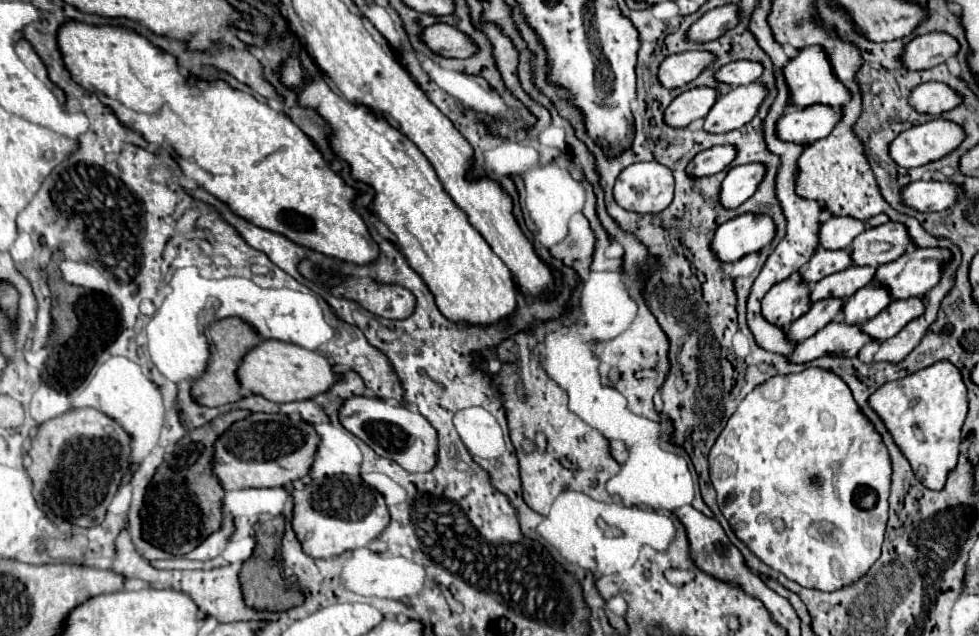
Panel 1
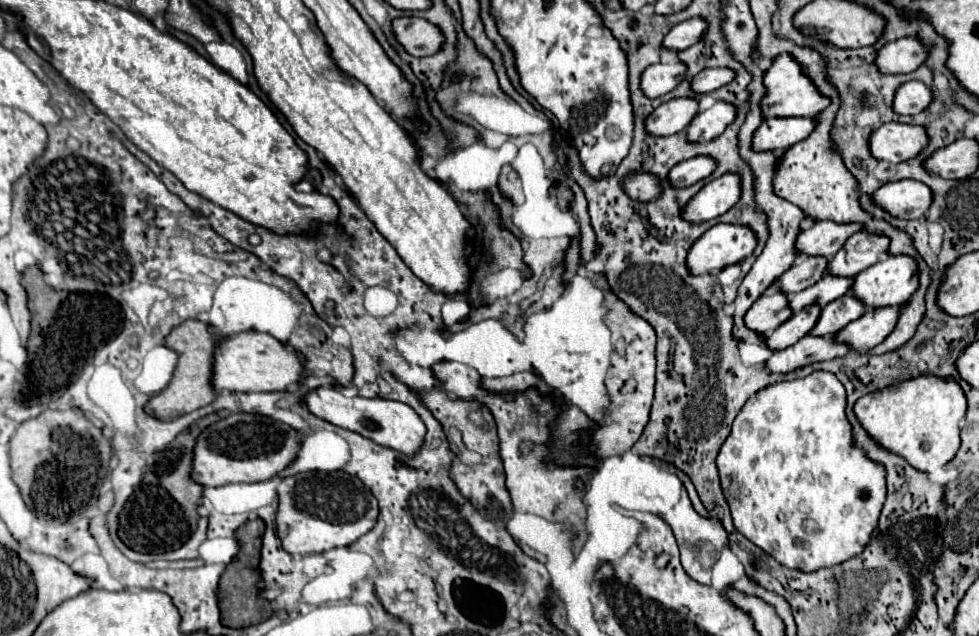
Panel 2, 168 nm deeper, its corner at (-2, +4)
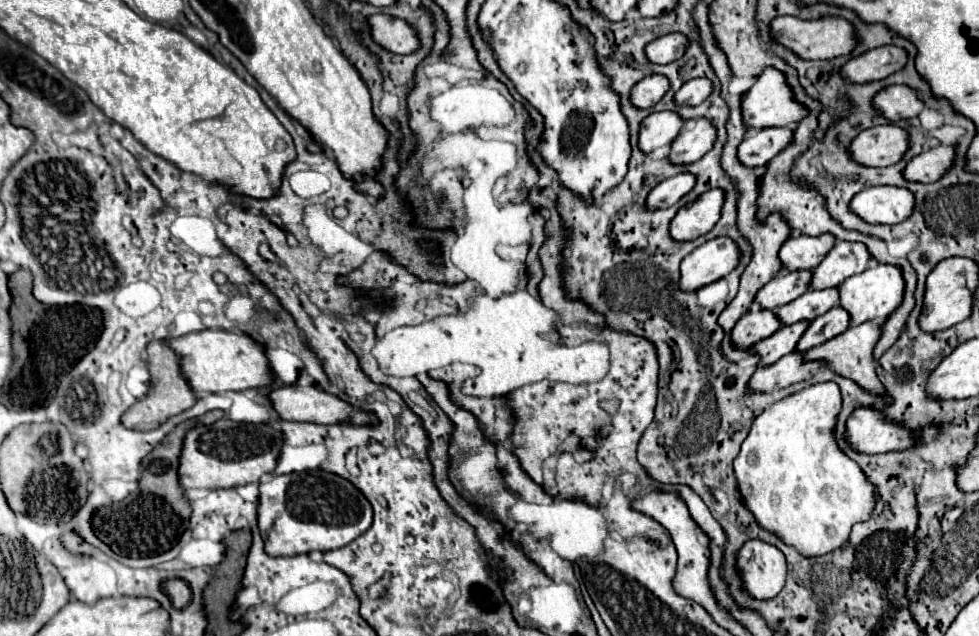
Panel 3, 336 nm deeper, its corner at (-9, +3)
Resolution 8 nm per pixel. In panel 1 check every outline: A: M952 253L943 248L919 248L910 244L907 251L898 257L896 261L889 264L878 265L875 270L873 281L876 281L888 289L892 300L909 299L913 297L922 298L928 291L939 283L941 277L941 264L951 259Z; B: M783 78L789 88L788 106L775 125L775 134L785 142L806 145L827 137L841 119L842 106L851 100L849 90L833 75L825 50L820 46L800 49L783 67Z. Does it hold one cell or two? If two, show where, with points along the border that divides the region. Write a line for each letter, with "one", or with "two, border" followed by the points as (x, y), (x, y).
A: one
B: two, border (788, 105), (804, 107), (820, 103), (841, 110)

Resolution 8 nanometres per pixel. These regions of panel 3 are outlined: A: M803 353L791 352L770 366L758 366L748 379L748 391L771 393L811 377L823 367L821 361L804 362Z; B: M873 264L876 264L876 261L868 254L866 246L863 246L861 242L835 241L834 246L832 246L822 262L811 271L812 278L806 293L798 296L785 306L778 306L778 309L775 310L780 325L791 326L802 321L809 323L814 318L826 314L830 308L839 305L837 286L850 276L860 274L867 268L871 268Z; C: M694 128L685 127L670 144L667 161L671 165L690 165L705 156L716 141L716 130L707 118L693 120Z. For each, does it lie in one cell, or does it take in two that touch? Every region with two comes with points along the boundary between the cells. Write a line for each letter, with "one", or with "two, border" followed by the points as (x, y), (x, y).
A: one
B: two, border (836, 288), (822, 289), (808, 289)
C: one

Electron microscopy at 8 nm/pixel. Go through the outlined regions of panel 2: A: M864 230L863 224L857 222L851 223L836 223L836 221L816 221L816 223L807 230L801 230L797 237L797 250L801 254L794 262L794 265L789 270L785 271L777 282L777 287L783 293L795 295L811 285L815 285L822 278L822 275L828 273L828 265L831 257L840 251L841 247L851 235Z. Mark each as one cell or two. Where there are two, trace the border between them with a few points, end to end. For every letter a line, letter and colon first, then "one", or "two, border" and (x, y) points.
A: two, border (801, 255), (804, 253), (821, 255), (828, 260)

